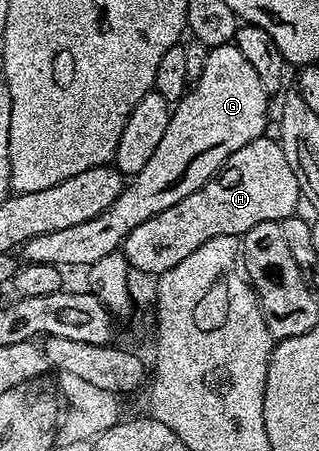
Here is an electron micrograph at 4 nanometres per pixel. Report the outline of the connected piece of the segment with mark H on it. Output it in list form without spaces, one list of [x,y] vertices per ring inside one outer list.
[[[264,136],[245,144],[245,148],[237,148],[218,174],[197,188],[197,192],[173,204],[173,208],[157,212],[145,224],[137,224],[123,241],[121,252],[132,271],[158,276],[169,272],[169,268],[177,268],[189,252],[197,252],[201,244],[217,236],[242,236],[262,222],[281,223],[296,217],[299,202],[297,176],[289,168],[286,152],[276,139]]]

